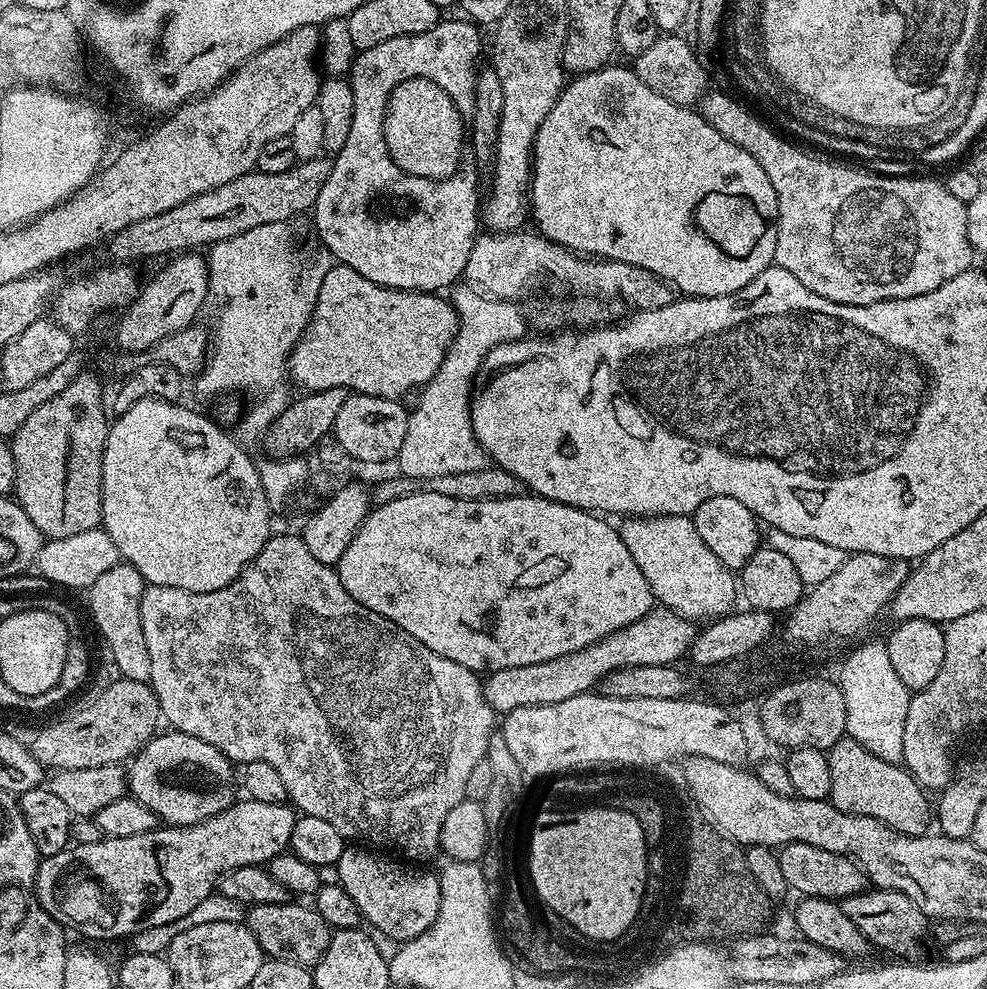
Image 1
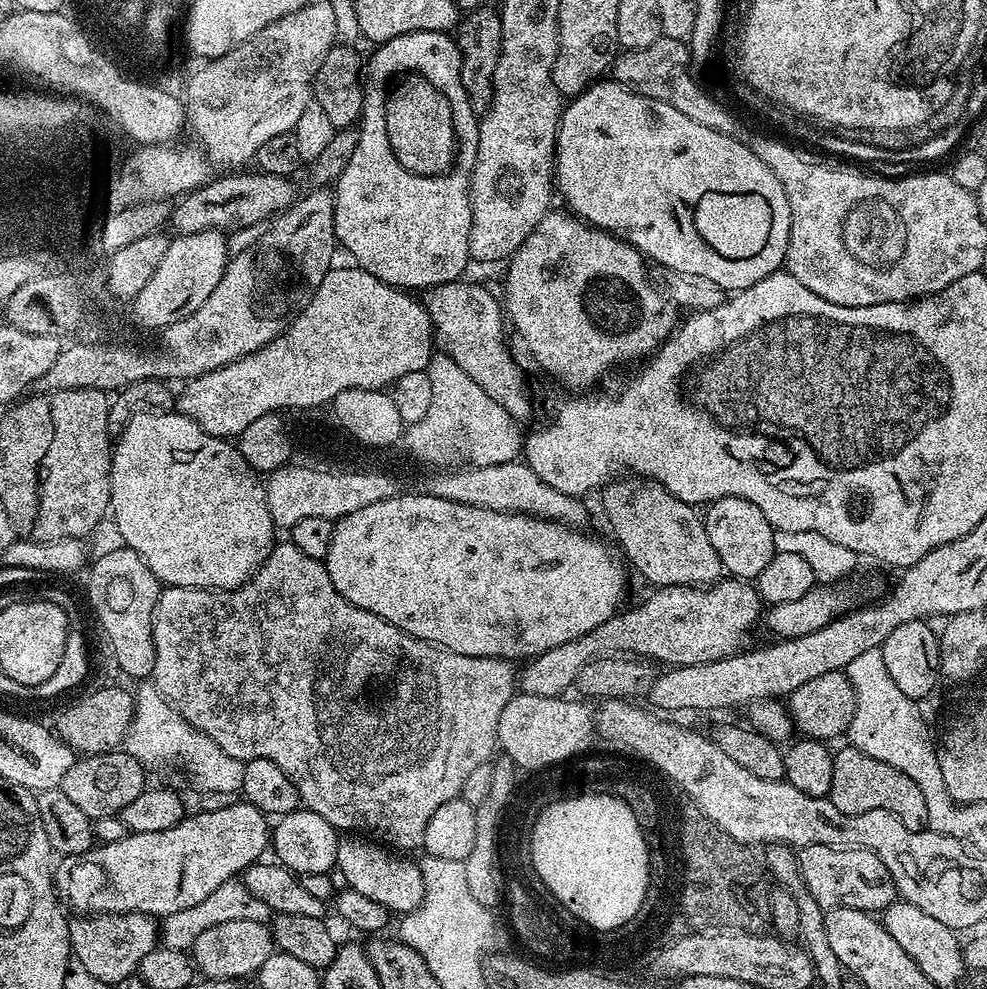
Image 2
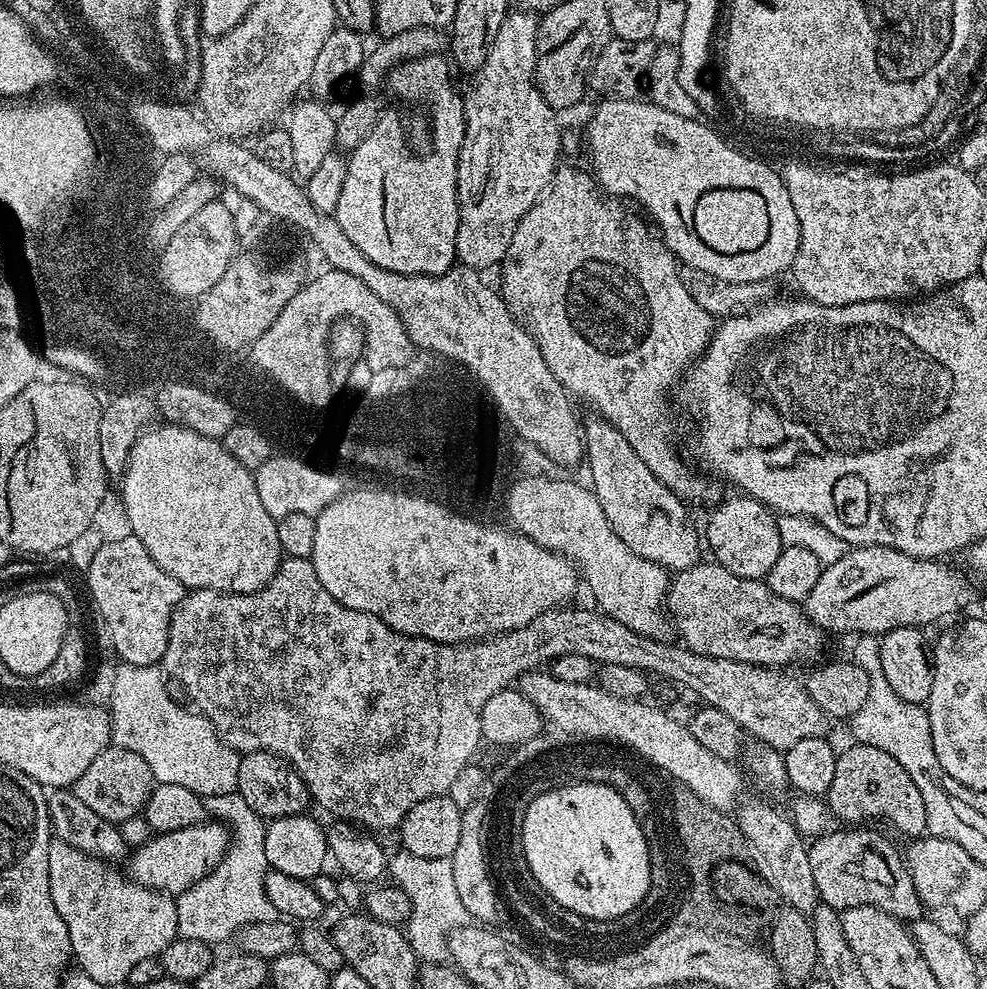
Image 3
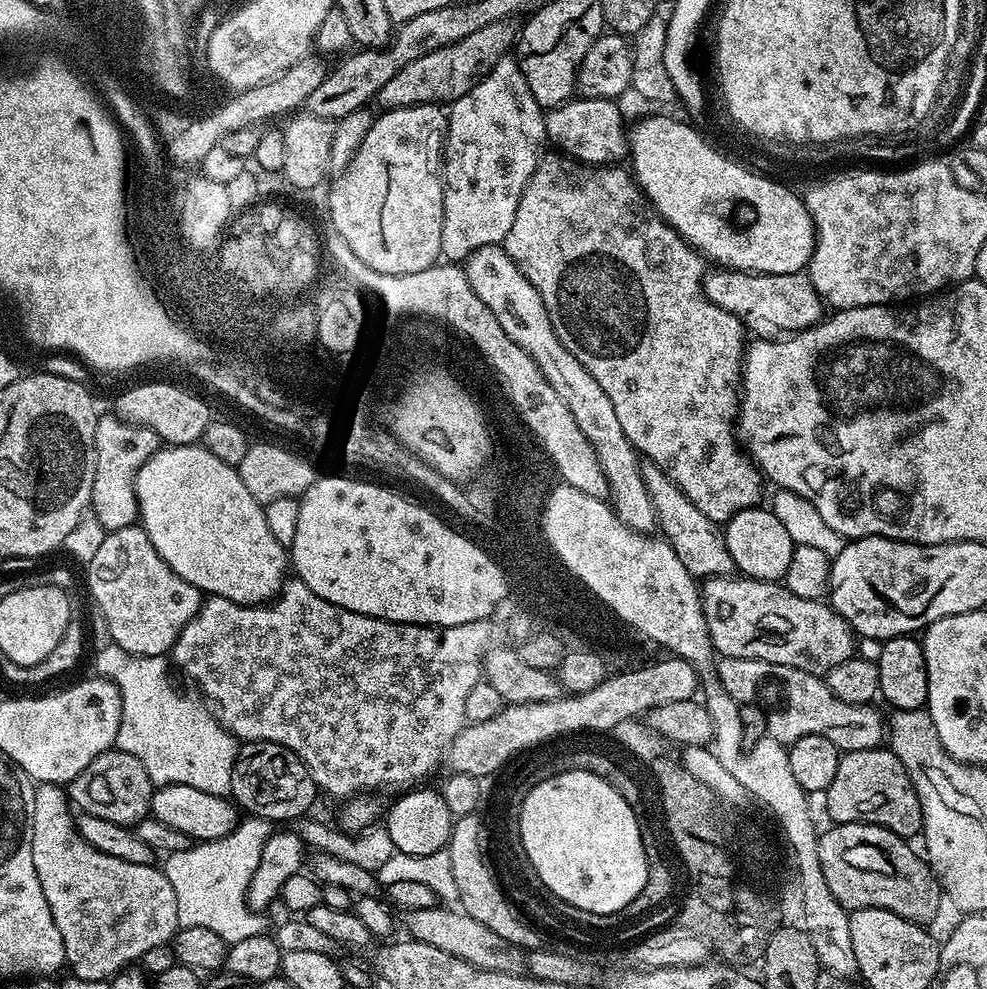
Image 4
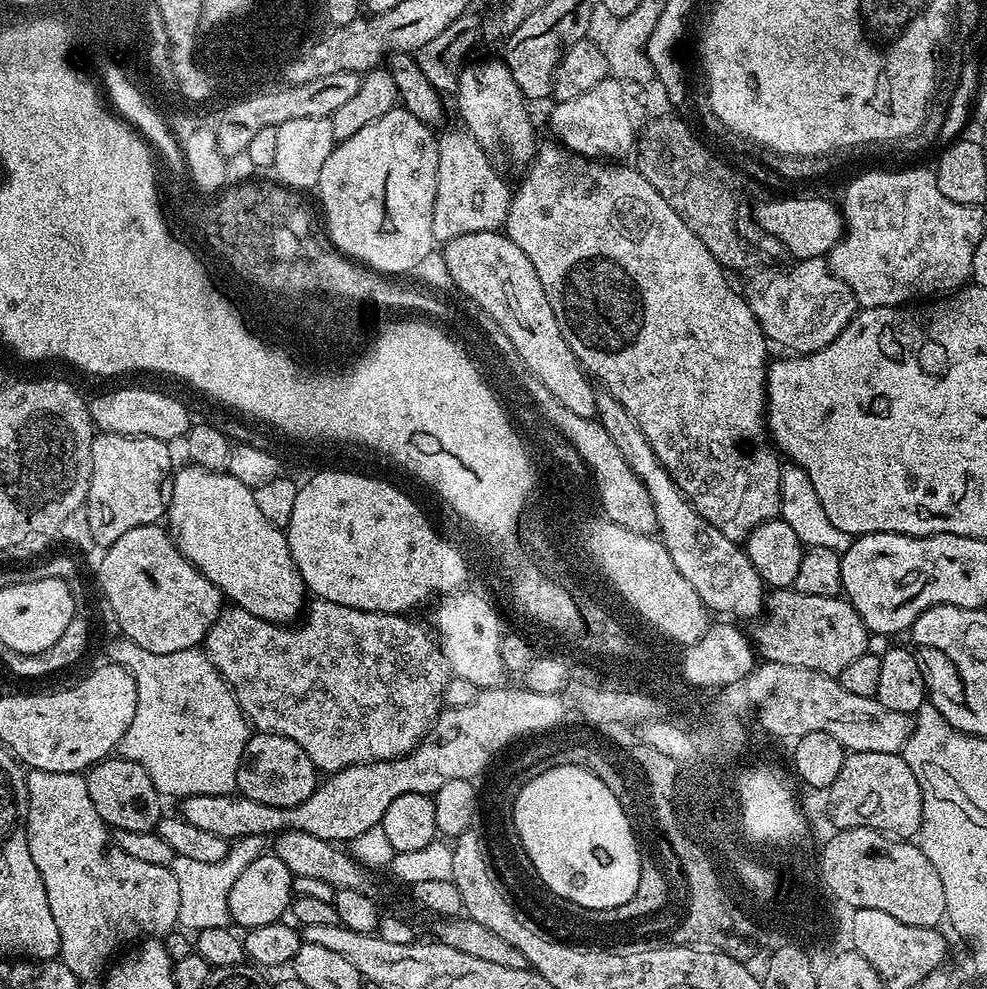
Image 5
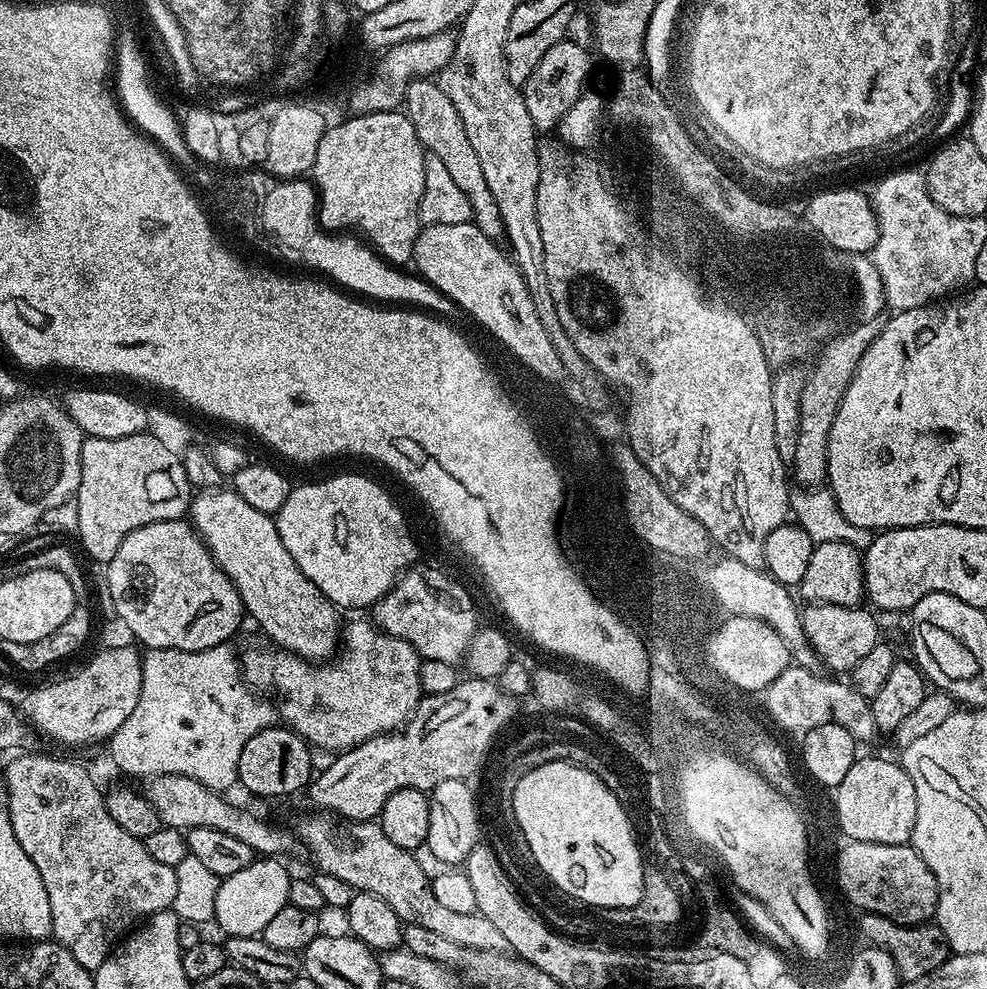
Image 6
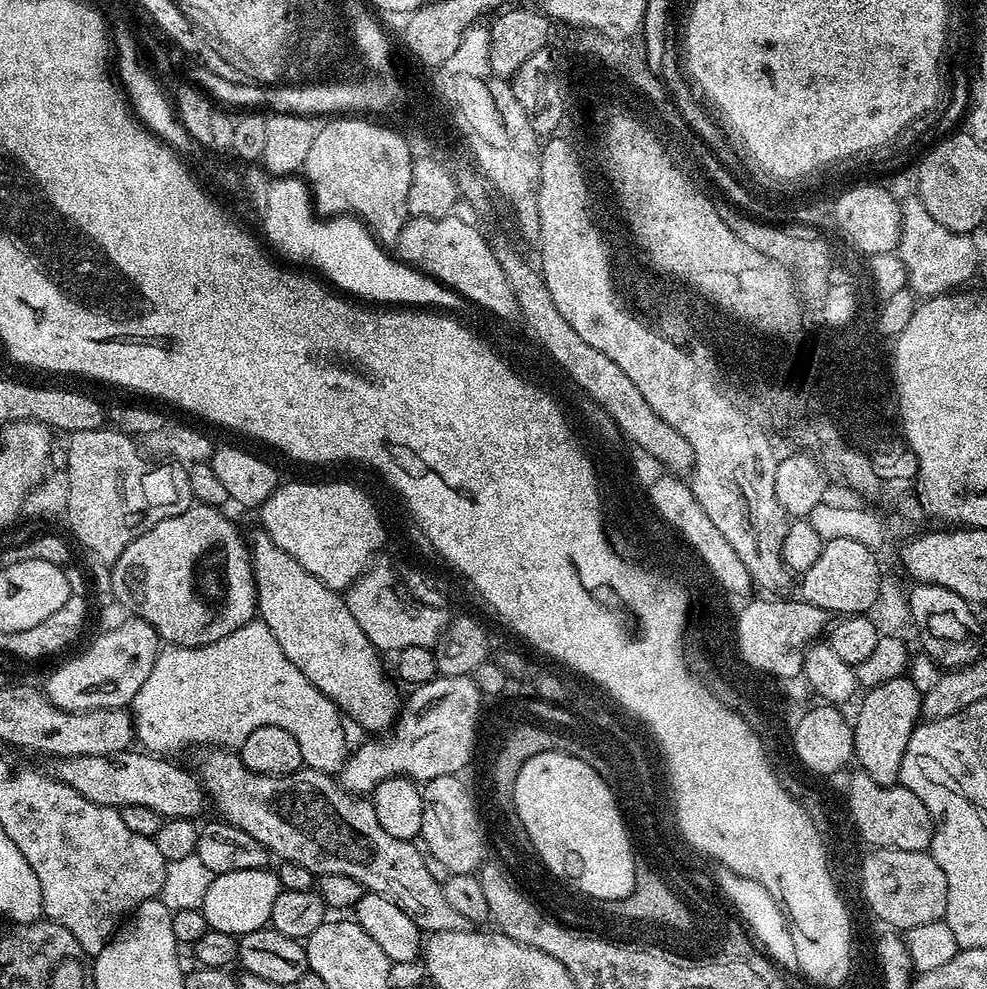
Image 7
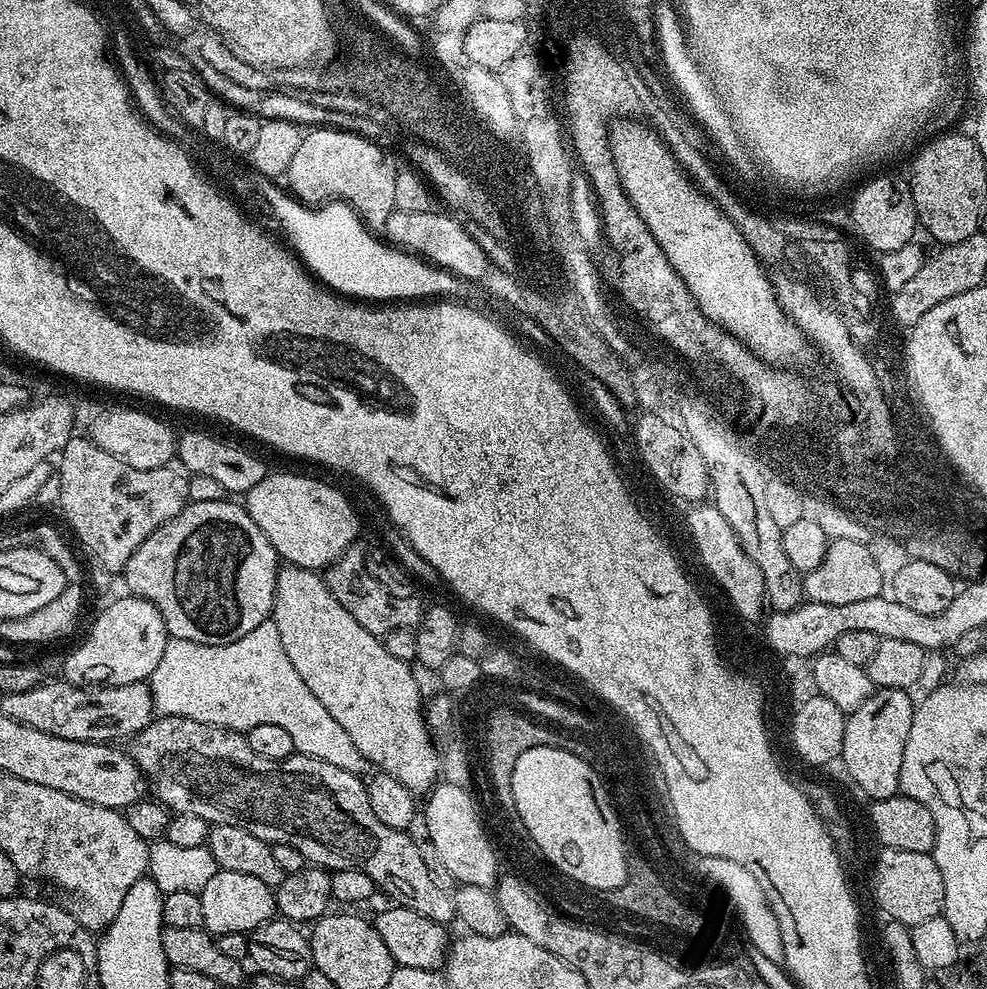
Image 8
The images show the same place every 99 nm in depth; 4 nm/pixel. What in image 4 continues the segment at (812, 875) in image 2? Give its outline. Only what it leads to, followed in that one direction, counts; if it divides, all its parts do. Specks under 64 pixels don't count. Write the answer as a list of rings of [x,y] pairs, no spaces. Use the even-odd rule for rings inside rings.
[[[832,824],[819,833],[818,862],[822,862],[822,874],[826,874],[826,886],[838,898],[845,910],[854,908],[881,908],[898,914],[915,924],[931,925],[931,920],[940,912],[942,889],[939,879],[927,859],[911,848],[903,836],[894,834],[877,824]]]

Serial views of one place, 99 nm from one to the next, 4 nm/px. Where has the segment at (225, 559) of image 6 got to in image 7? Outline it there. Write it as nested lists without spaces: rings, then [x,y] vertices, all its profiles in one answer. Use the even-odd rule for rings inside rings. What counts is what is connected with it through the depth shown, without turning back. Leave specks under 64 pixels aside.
[[[256,530],[250,536],[252,553],[252,573],[256,579],[256,599],[258,601],[259,619],[270,626],[270,634],[278,638],[278,646],[282,646],[282,654],[306,674],[306,678],[322,695],[333,701],[345,717],[348,716],[356,724],[361,724],[368,734],[380,734],[391,729],[397,723],[398,713],[402,708],[402,696],[396,693],[394,685],[388,681],[384,673],[381,653],[372,645],[370,638],[354,622],[354,614],[346,606],[344,596],[326,586],[314,574],[310,574],[286,550],[276,547],[271,538],[263,530]]]

